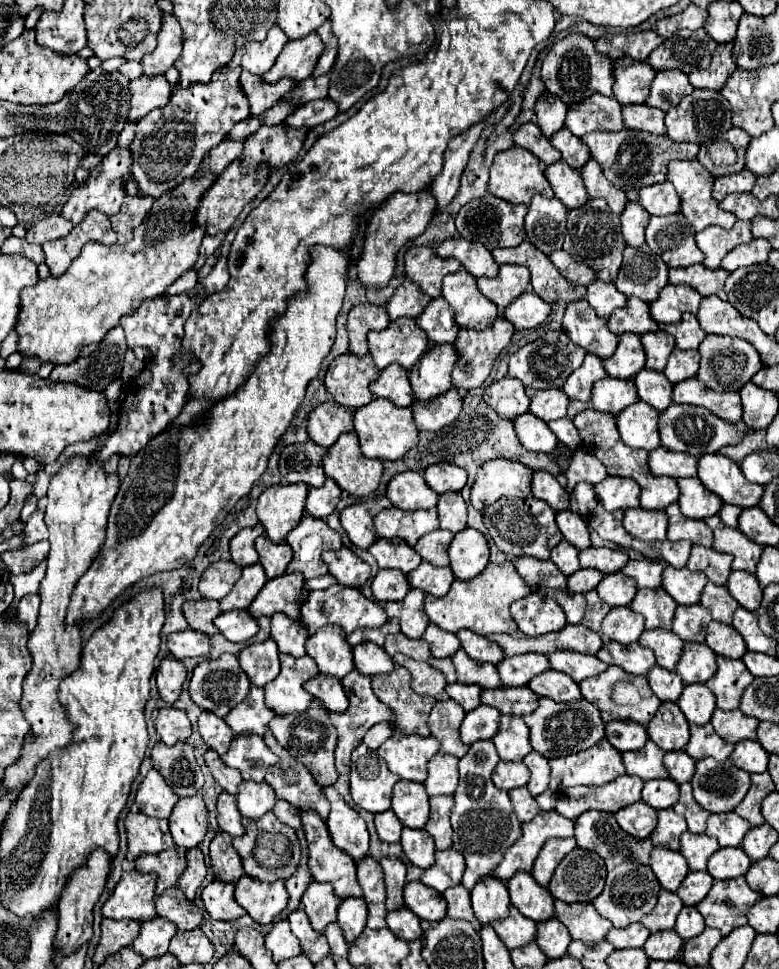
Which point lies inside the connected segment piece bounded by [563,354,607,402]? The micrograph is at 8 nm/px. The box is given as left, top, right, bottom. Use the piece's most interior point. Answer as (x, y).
(578, 385)

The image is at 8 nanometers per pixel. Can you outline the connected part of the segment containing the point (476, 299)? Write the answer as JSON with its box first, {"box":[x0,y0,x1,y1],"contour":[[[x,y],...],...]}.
{"box":[443,268,497,330],"contour":[[[465,268],[443,278],[443,298],[451,304],[461,328],[485,330],[497,318],[495,304],[479,292],[477,280]]]}

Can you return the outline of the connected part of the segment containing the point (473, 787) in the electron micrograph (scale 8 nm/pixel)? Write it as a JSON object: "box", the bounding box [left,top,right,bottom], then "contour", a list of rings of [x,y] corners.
{"box":[451,740,521,890],"contour":[[[491,740],[475,742],[459,760],[459,788],[453,794],[455,806],[451,812],[451,826],[453,848],[459,850],[467,862],[467,870],[463,874],[463,886],[467,890],[471,890],[479,878],[491,874],[499,866],[507,848],[519,838],[521,822],[511,808],[509,794],[495,788],[491,780],[491,772],[499,760],[501,758]]]}

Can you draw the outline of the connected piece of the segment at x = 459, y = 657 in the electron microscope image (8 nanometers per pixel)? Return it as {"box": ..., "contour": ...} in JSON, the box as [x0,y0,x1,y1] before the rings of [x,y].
{"box":[451,650,501,688],"contour":[[[463,650],[455,652],[451,658],[457,668],[457,682],[461,684],[477,684],[481,688],[499,688],[501,678],[493,664],[481,664],[471,660]]]}

